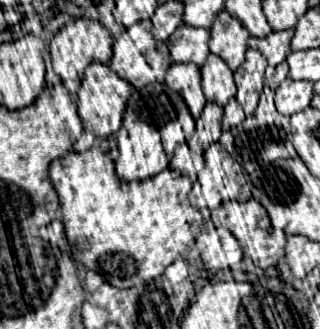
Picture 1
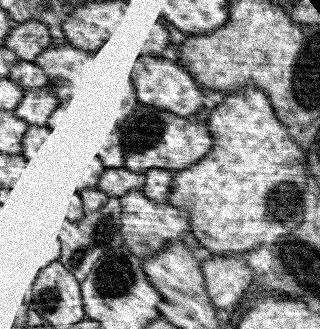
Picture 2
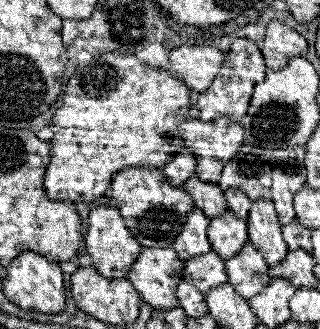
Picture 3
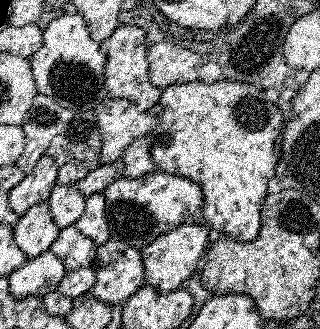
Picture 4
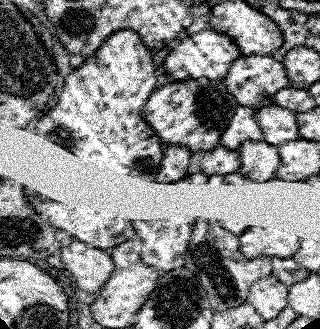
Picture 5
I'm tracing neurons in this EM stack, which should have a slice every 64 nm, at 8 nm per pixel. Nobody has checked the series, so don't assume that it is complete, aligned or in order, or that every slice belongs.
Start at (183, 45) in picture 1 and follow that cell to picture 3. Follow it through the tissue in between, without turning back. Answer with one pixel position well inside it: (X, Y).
(208, 271)

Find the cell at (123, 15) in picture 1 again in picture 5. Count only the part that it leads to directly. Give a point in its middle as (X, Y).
(304, 66)

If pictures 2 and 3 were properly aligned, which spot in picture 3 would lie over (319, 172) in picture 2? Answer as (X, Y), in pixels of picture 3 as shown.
(54, 79)

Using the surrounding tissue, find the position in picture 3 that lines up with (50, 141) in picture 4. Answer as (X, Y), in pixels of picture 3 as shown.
(271, 187)

